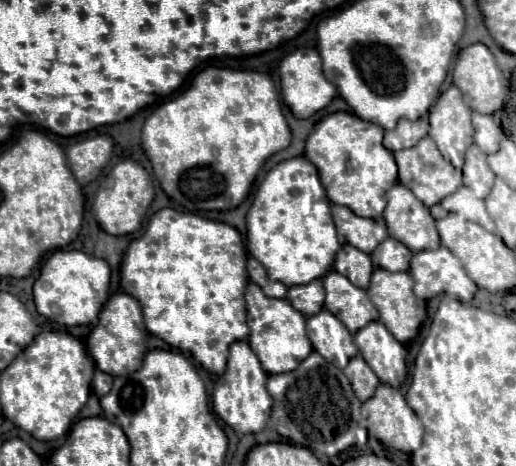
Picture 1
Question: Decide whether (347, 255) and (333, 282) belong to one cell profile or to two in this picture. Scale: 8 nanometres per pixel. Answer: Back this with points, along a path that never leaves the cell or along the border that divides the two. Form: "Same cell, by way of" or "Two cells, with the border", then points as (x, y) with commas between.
Two cells, with the border (333, 269), (337, 270), (340, 274), (346, 275), (346, 278), (349, 278), (350, 282), (354, 283), (354, 286), (359, 286), (363, 289), (366, 289)

